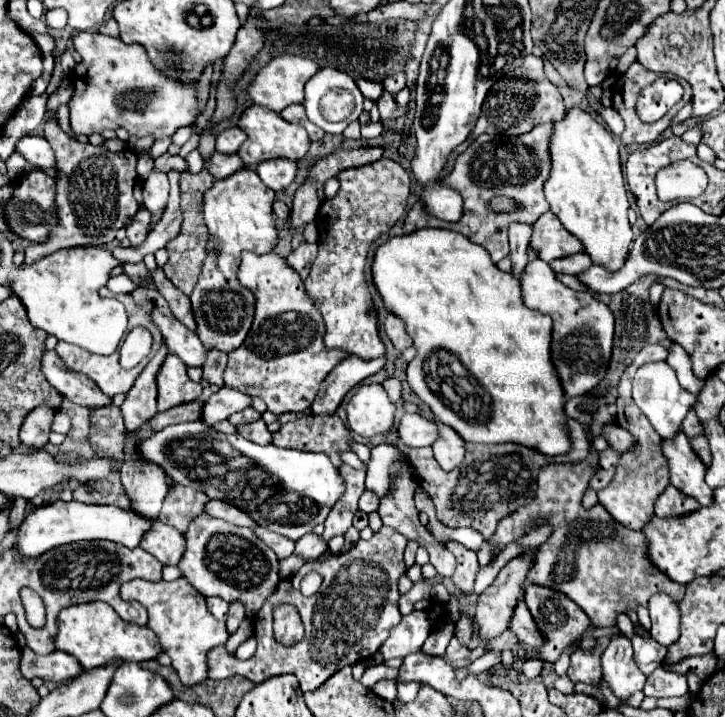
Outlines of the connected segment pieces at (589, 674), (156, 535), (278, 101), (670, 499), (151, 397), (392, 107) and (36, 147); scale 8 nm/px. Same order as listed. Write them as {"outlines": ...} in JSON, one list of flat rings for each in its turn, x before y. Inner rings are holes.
{"outlines":[[[600,638,598,646,590,652,578,648,572,654,572,662,568,668,568,676,572,682,584,682,584,684,600,682,600,652,604,652,604,644,608,644,608,638]],[[156,520,156,528,152,528,152,532,148,536,144,536,140,546,146,552,150,552,154,558,158,558,162,564,176,566,184,554,186,540,180,532,176,532,176,528]],[[284,54,274,58,268,66,264,66,258,76,254,78,254,82,248,88,250,98,264,108,270,108,274,112,282,112,284,108,292,106,292,104,302,104,304,102,304,84,320,70,320,66,316,62,312,62,310,58,302,58,302,56,292,56,292,54]],[[668,486,664,490,664,494,656,500,656,516,660,516,660,518,686,516,686,514,692,514,692,512,696,512,700,508,702,506,696,500,692,500,690,496,684,496,674,486]],[[162,342,160,350,156,352,156,356,148,362,148,366,144,368,144,372,138,376,136,384,132,386,132,392,128,392,124,404,122,404,122,414,124,414,124,422,126,422,126,430,128,432,136,432,144,422,148,422,152,416,156,416,156,374,162,366,162,362,168,356,168,346,166,342]],[[384,92,384,96,380,98,378,108,380,108,380,118,382,118,382,120,406,116,406,108,400,108,400,106,396,104,396,100,392,100,392,96,388,96,388,92]],[[24,136,24,138,20,138,18,144,16,144,16,152,20,156,24,156,26,162,36,166,36,168,54,166,54,152,52,152,48,140,44,140,42,136]]]}

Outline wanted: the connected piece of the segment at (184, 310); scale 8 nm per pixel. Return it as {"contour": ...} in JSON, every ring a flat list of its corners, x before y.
{"contour":[[156,268,156,270,150,270,150,276,156,284,156,290,164,296,164,300,168,302,172,314,186,326,194,332,196,328,196,322,194,322,194,316,192,316,192,308,190,308,190,300,184,292,180,292,168,278,166,274,162,272,162,268]]}

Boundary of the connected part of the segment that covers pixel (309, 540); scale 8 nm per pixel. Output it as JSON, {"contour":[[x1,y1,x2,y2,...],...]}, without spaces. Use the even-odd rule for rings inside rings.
{"contour":[[310,532,308,536,302,536,296,542,294,554,302,556,302,558,308,558,308,560,314,560,314,558,322,556,326,550,328,550,328,544,322,540,322,536,316,536,316,534]]}

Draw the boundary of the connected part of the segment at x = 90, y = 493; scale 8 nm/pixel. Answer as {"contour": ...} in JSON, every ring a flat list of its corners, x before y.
{"contour":[[120,468,110,474,110,478,104,480,88,480,80,484,74,490,74,498,80,502,92,502,92,504,118,504,122,508,130,508,130,500,124,492,124,486,120,482]]}

